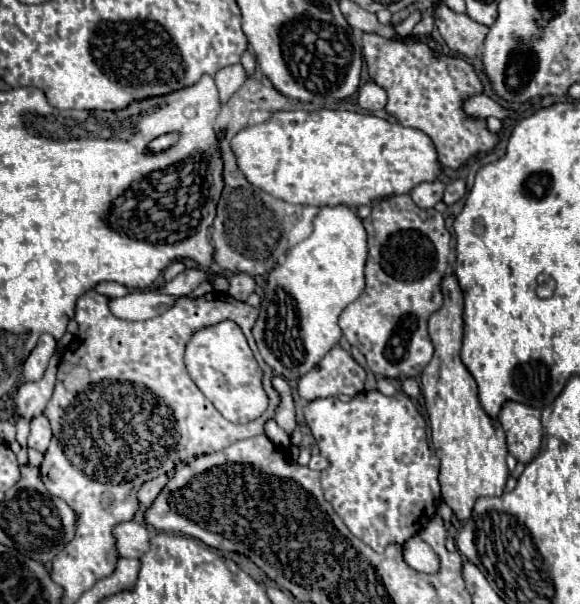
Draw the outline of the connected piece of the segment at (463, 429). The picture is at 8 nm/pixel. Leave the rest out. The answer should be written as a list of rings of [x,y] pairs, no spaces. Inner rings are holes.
[[[453,273],[443,277],[441,293],[443,307],[429,319],[429,337],[433,341],[435,355],[423,369],[421,389],[433,429],[431,443],[441,459],[441,497],[453,509],[453,513],[465,521],[471,515],[471,505],[477,501],[477,497],[493,497],[503,493],[509,477],[505,463],[507,445],[501,423],[497,419],[491,421],[491,417],[483,411],[477,397],[477,383],[459,357],[463,341],[463,291]]]

